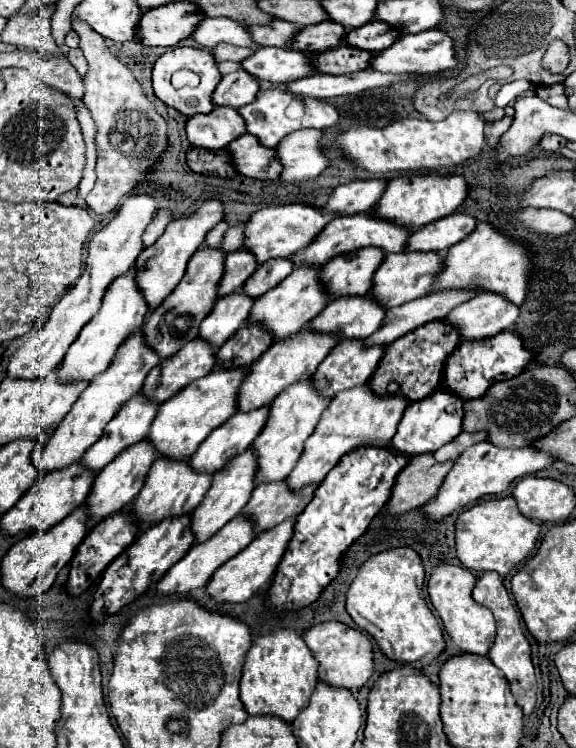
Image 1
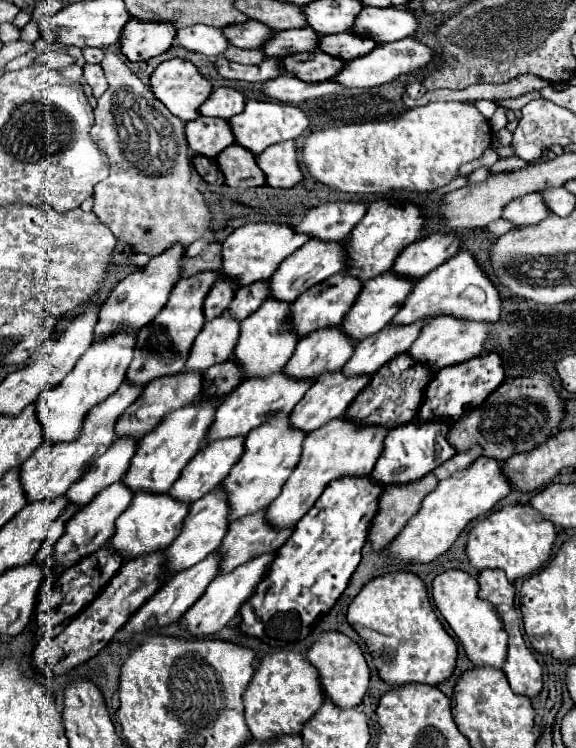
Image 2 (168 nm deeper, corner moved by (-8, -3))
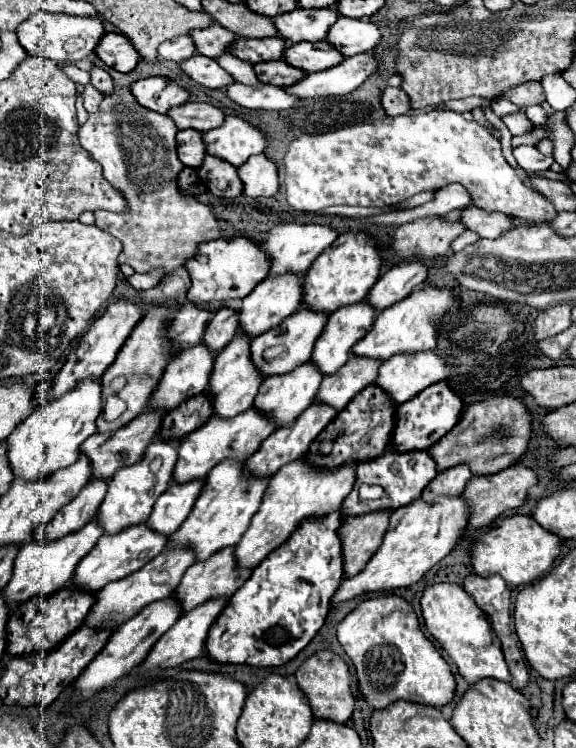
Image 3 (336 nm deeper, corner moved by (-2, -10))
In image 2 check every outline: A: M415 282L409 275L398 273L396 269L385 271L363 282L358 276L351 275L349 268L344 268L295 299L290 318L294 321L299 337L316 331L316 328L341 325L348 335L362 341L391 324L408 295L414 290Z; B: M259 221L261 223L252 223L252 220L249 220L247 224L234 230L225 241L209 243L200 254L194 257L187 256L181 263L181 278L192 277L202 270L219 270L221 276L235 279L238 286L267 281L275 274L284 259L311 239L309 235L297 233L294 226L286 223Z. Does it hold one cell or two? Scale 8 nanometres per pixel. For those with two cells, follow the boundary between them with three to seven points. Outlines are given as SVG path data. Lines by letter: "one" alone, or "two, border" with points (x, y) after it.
A: two, border (363, 282), (353, 305), (343, 316), (341, 324)
B: two, border (222, 242), (222, 260), (219, 270)

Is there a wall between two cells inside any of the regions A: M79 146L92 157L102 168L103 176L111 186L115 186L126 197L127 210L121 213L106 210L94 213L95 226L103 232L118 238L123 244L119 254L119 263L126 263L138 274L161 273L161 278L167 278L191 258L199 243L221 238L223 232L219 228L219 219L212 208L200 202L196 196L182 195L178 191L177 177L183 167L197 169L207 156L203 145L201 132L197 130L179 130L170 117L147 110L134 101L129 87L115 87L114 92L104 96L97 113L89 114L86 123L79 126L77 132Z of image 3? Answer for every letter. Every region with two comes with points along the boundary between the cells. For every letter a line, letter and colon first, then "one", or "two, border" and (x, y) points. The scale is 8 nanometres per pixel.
A: two, border (179, 131), (174, 139), (177, 159), (183, 166)

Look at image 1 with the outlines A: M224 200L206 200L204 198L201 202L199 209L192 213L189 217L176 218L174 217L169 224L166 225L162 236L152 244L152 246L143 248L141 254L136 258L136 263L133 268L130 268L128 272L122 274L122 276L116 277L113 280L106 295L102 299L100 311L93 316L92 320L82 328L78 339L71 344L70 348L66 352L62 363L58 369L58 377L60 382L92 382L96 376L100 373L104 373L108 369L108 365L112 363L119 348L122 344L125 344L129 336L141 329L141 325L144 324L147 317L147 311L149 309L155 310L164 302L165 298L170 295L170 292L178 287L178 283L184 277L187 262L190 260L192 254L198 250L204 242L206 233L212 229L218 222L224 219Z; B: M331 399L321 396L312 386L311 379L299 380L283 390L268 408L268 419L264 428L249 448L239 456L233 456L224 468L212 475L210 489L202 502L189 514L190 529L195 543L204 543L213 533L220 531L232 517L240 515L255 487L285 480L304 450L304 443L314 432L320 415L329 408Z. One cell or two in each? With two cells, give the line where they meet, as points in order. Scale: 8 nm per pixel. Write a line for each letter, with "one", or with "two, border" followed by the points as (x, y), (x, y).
A: two, border (132, 268), (135, 270), (135, 285), (143, 297), (144, 303), (149, 308)
B: two, border (249, 447), (255, 455), (255, 486)

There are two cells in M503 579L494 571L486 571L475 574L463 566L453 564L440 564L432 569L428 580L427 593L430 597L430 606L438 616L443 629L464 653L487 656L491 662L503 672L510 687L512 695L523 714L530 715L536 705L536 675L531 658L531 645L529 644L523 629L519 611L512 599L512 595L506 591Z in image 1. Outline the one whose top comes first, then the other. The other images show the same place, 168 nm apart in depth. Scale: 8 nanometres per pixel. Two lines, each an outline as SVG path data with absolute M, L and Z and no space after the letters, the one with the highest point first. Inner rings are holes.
M440 564L432 569L427 582L427 593L433 612L454 644L464 653L487 656L494 645L497 626L492 612L472 599L477 577L478 574L463 566Z
M486 571L478 574L476 584L472 590L472 599L478 604L488 608L496 621L497 633L487 657L503 672L510 687L512 695L523 714L530 715L536 705L536 675L531 658L531 645L529 644L523 629L519 611L512 599L512 595L506 591L503 579L494 571Z

